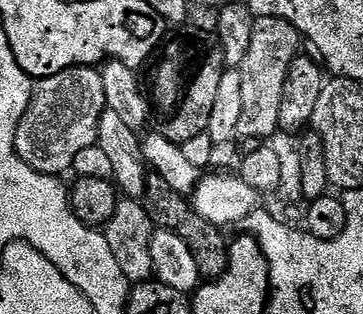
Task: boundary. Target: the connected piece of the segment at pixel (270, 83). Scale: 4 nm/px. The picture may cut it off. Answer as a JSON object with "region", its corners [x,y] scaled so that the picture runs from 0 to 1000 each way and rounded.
{"region":[[[713,51],[700,70],[700,105],[691,111],[691,146],[680,156],[680,178],[661,210],[661,236],[669,248],[669,363],[658,376],[653,433],[697,446],[686,452],[730,452],[738,433],[766,430],[769,338],[780,325],[780,287],[802,223],[802,197],[832,162],[835,118],[810,76],[780,57],[755,51]]]}

